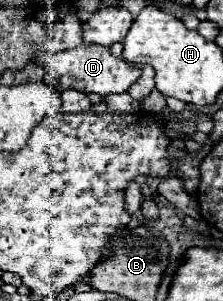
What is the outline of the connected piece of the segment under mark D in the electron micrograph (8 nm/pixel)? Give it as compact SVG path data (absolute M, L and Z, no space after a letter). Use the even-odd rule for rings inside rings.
M81 43L79 47L57 51L57 53L47 53L43 57L45 65L45 83L49 83L55 91L63 89L79 89L83 93L99 93L99 95L109 95L109 93L123 93L127 91L137 79L141 69L123 61L123 57L113 57L109 47L103 45L93 45L93 43Z

